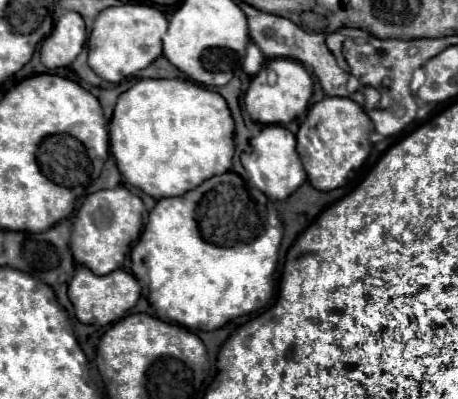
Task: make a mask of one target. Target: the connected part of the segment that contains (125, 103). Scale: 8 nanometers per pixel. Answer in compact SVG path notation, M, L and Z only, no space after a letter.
M141 79L141 81L137 81L129 91L125 91L125 93L119 95L117 105L115 105L115 111L113 111L113 119L109 123L108 132L110 151L113 157L115 157L115 161L117 161L119 173L123 175L125 183L141 189L143 193L151 195L153 199L177 197L181 193L187 193L189 189L195 189L197 185L201 185L209 177L227 173L231 169L231 163L233 163L233 153L235 153L235 143L233 143L233 117L229 115L229 107L227 107L225 99L219 93L209 91L209 89L201 87L201 85L197 85L193 81L185 81L185 79Z

